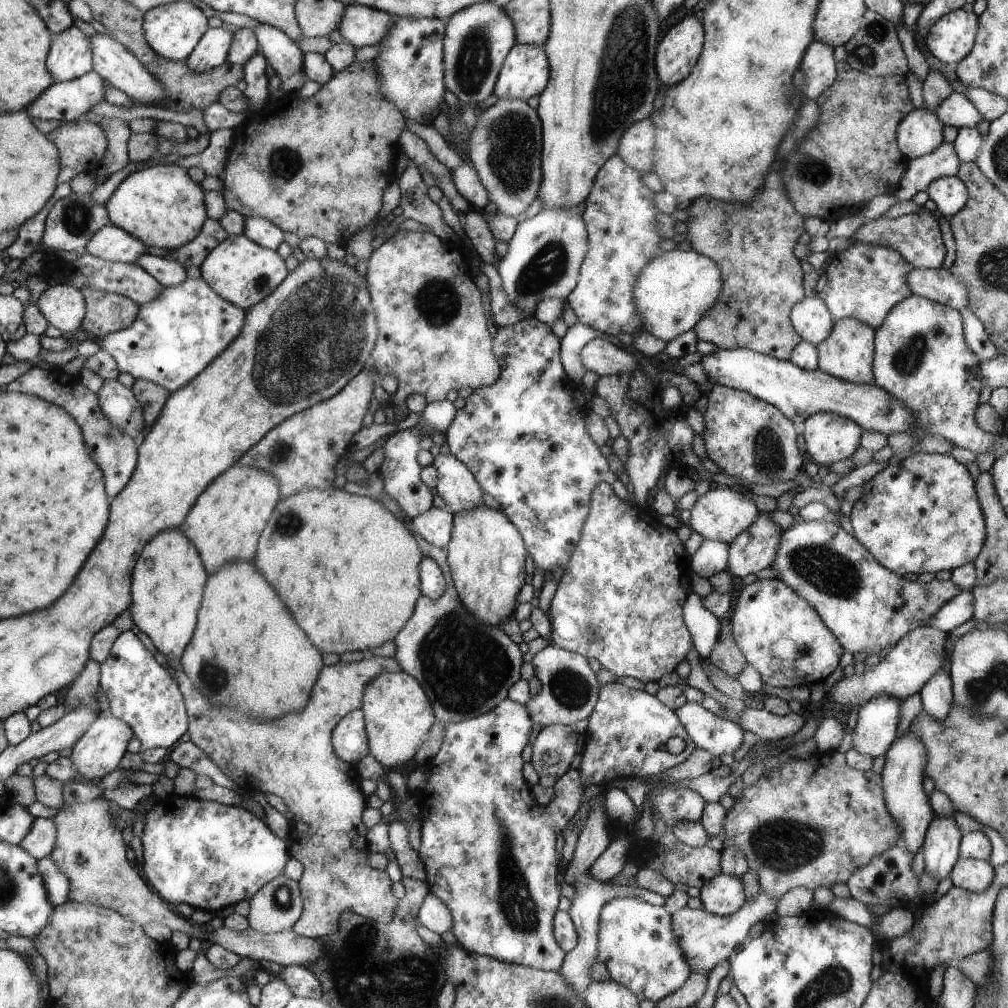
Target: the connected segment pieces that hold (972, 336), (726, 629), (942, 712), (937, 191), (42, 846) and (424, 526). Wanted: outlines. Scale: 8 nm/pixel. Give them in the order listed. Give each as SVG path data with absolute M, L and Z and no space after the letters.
M965 307L961 310L960 315L963 317L964 339L980 361L1002 354L989 340L981 321L972 313L971 308Z
M727 615L725 618L720 618L719 634L715 644L711 647L709 658L714 667L734 678L745 666L745 657L733 638L731 621Z
M940 669L929 677L929 680L918 692L922 702L922 710L937 722L941 722L952 707L951 683L949 673Z
M956 174L932 180L925 192L928 199L934 202L937 212L947 219L960 211L968 200L968 189Z
M37 817L31 827L29 836L19 845L40 861L49 857L53 852L57 837L58 828L54 819Z
M429 508L415 518L408 520L413 532L433 546L443 549L451 539L454 527L453 514L445 508Z

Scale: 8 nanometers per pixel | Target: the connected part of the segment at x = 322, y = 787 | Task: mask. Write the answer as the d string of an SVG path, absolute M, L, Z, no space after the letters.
M367 654L359 661L350 663L336 662L331 666L323 666L312 688L311 696L305 708L297 713L288 713L271 722L249 720L243 714L229 712L212 705L197 690L189 677L181 670L178 661L167 660L167 665L173 669L173 680L177 683L182 694L187 715L187 734L197 748L200 748L209 760L212 760L221 772L228 776L243 792L275 794L279 796L292 815L291 826L286 838L289 841L289 854L303 865L303 872L298 880L301 898L304 900L304 911L300 918L293 923L291 931L317 939L332 935L337 928L337 918L343 911L353 911L359 916L370 918L376 923L391 923L393 910L397 906L396 896L393 896L391 882L384 870L373 870L365 864L367 860L367 842L365 834L367 827L361 820L365 808L365 798L359 792L359 786L353 782L359 780L355 766L342 761L332 747L331 734L333 727L353 709L360 709L363 704L365 686L384 672L396 673L401 671L394 657L380 657Z

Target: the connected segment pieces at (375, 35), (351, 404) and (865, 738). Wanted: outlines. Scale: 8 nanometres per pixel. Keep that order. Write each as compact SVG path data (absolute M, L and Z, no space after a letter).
M345 5L337 30L356 49L378 43L394 25L394 15L363 5Z
M365 366L335 395L276 424L263 439L248 448L236 464L274 476L283 499L304 490L333 489L333 466L345 452L349 438L359 430L361 418L366 413L367 404L370 404L374 387L373 371L373 368Z
M877 695L857 708L855 726L849 731L857 752L874 759L890 747L896 739L900 701L894 696Z

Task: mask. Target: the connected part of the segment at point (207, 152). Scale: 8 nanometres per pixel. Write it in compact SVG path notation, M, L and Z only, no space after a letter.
M217 129L208 136L208 145L194 155L181 156L174 163L186 170L189 167L201 167L204 174L217 176L225 166L225 159L233 144L233 129Z

